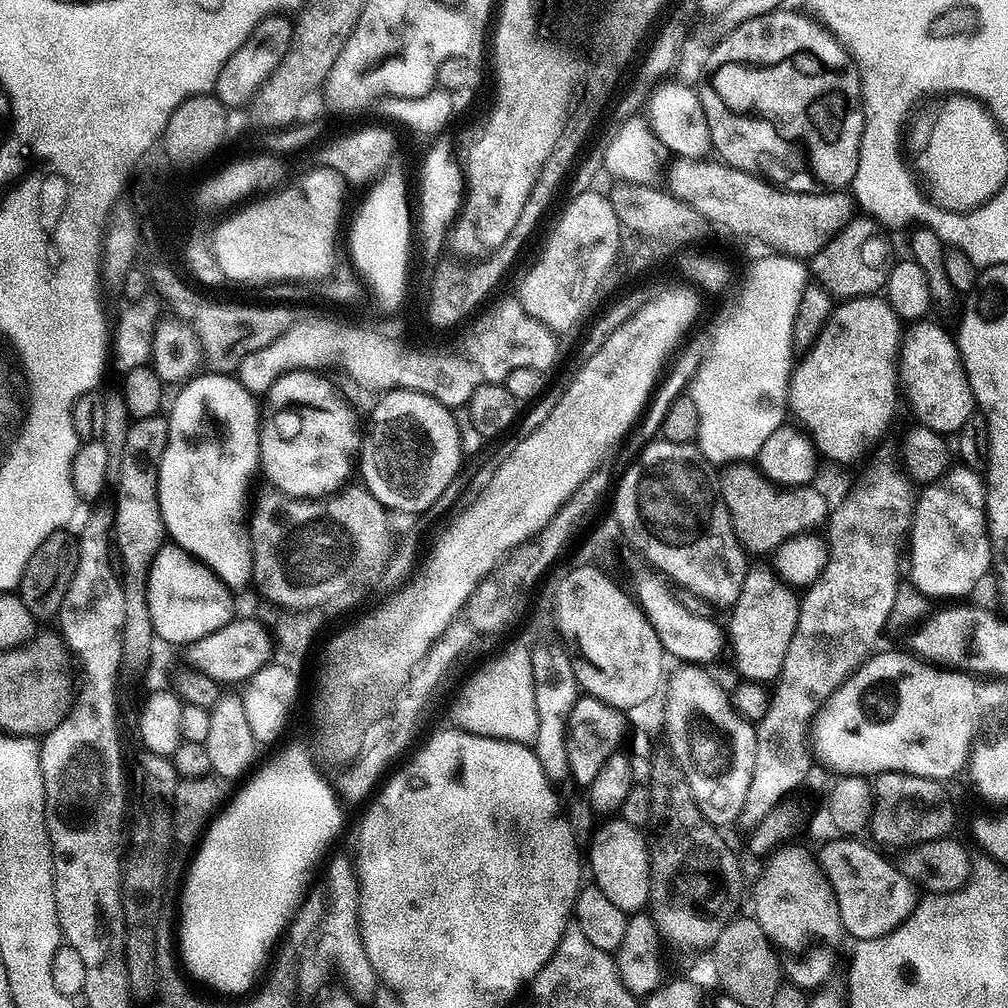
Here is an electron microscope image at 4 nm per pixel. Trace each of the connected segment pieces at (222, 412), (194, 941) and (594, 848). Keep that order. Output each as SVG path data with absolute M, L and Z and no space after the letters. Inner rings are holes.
M197 374L187 381L179 389L176 401L172 404L172 412L167 413L168 417L168 441L166 450L162 454L160 473L158 474L158 498L160 499L160 510L164 519L164 531L170 537L171 543L178 545L188 551L195 560L200 560L229 590L249 587L252 584L252 549L248 534L246 521L250 516L250 492L248 487L252 484L252 475L260 468L260 418L261 409L258 407L258 400L253 393L247 392L240 381L232 374L211 374L204 376Z
M288 742L283 745L283 748L284 749L276 753L268 762L264 764L262 762L255 771L247 777L247 780L249 779L248 782L233 797L231 795L220 812L213 817L207 831L204 832L204 835L201 837L195 849L197 852L192 858L180 894L180 930L179 932L177 930L176 934L178 937L178 952L181 965L185 973L193 981L198 980L200 983L210 988L219 990L219 992L217 992L219 995L228 998L238 998L251 993L253 988L257 985L257 982L261 979L260 968L265 964L267 958L269 961L273 948L279 943L280 937L290 926L288 924L304 898L314 868L321 859L321 862L325 859L327 855L326 850L339 836L344 824L344 817L346 817L345 813L335 801L332 791L329 790L323 780L320 780L320 778L316 776L316 773L312 771L311 760L309 756L305 755L305 752L301 751L301 746L293 745Z
M608 818L604 825L601 826L600 829L597 830L596 833L592 836L592 845L587 845L586 848L586 864L590 869L591 879L594 881L595 886L598 890L602 890L602 894L606 894L606 898L610 898L610 902L614 902L614 906L618 906L618 910L622 910L623 912L629 914L635 914L637 912L643 912L645 909L649 907L648 895L650 894L650 878L652 877L652 858L650 855L650 840L649 837L644 837L645 834L641 829L635 828L633 824L630 822L626 822L625 820L621 820L619 818Z

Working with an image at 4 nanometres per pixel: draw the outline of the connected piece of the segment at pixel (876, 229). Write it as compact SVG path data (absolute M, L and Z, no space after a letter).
M868 214L857 215L820 253L811 257L811 271L835 297L875 296L888 281L894 263L892 240L887 234L885 225L880 221Z

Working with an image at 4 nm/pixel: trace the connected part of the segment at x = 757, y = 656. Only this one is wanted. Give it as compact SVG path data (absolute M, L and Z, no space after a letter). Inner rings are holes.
M753 567L742 582L742 594L738 594L730 612L732 617L726 623L726 636L737 670L748 682L775 681L784 666L786 650L790 650L794 626L798 626L800 596L782 583L771 567Z

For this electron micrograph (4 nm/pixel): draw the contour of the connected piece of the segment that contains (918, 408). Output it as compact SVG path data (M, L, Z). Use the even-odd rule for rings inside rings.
M916 322L903 333L901 355L898 361L898 375L902 392L912 403L916 416L925 428L932 428L941 434L959 433L974 414L976 399L970 390L968 375L960 357L953 333L940 324Z

